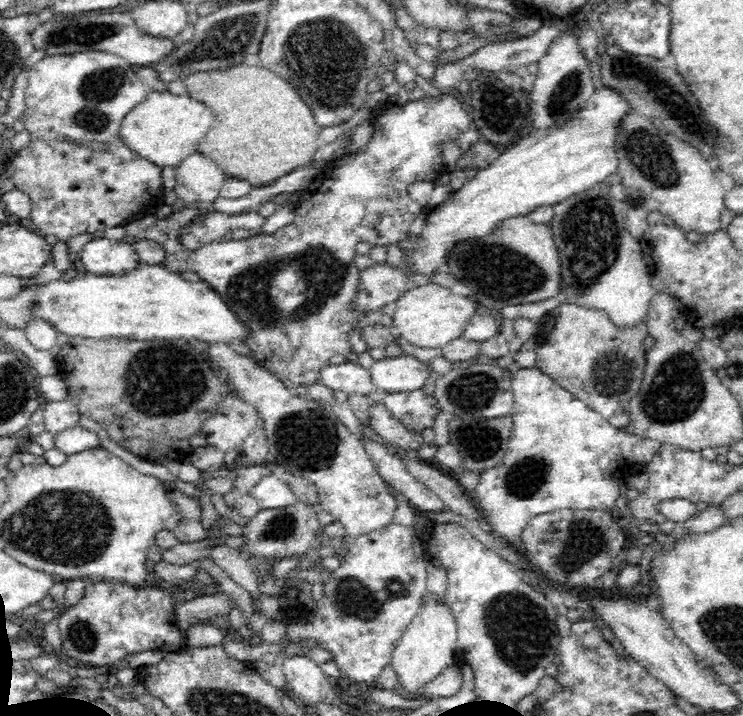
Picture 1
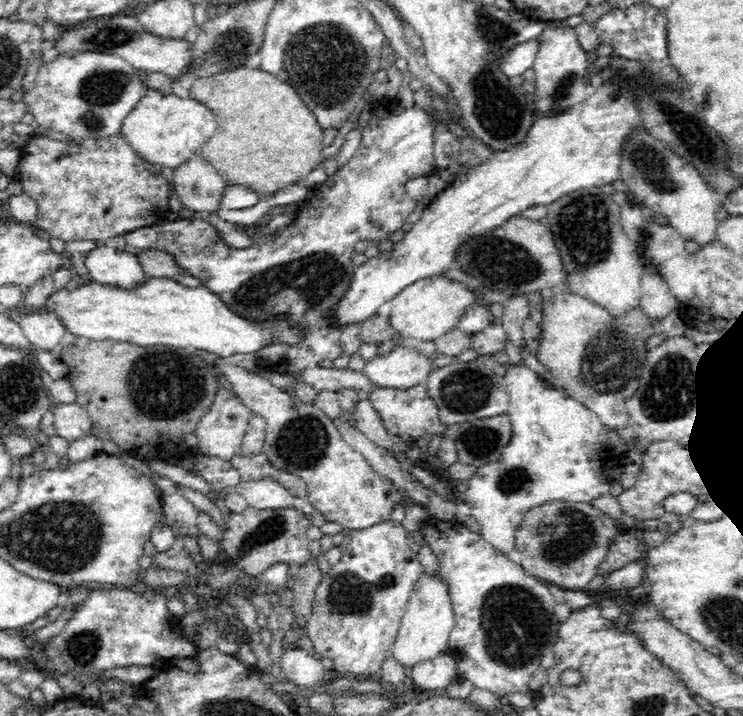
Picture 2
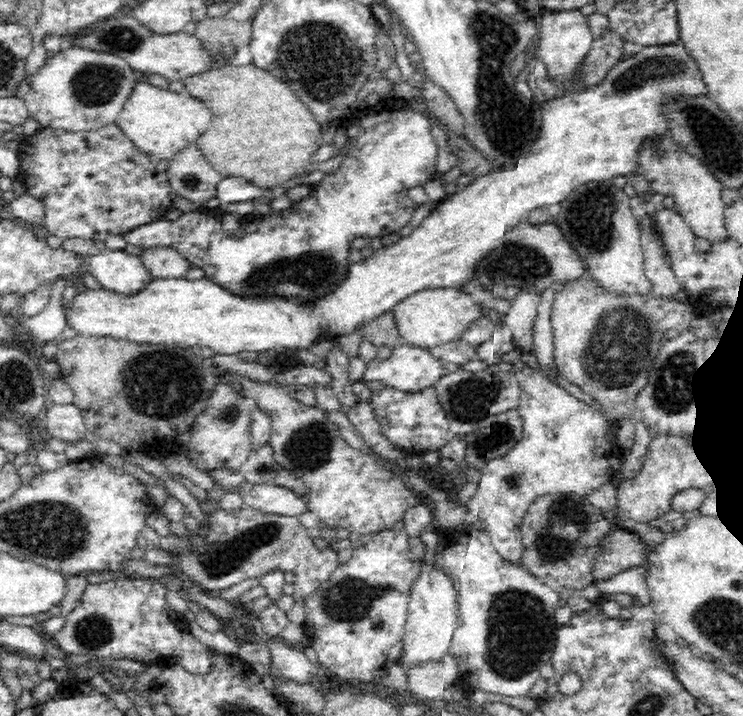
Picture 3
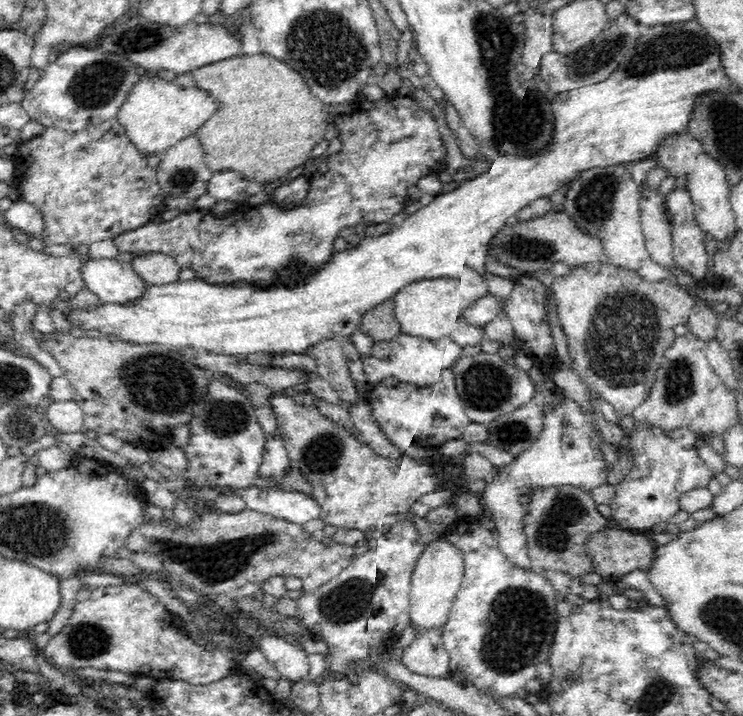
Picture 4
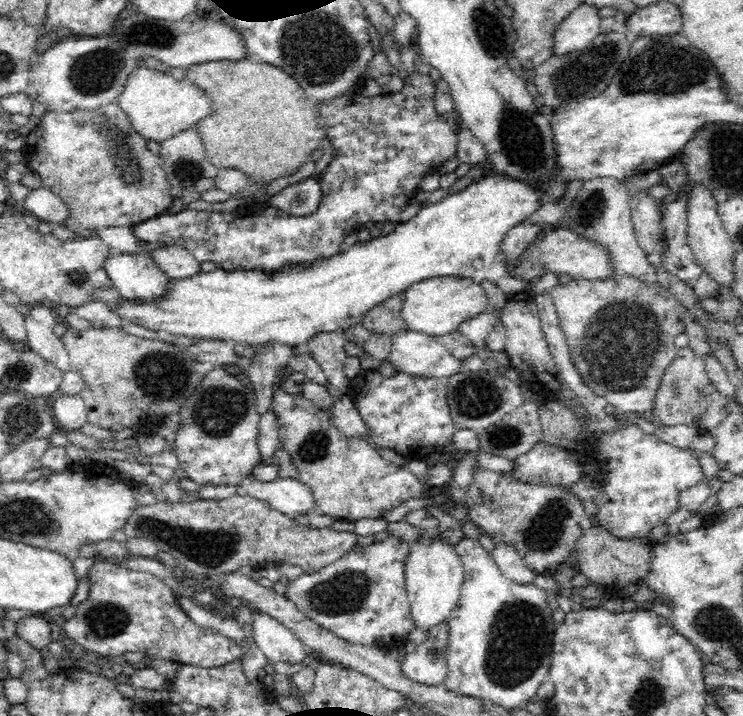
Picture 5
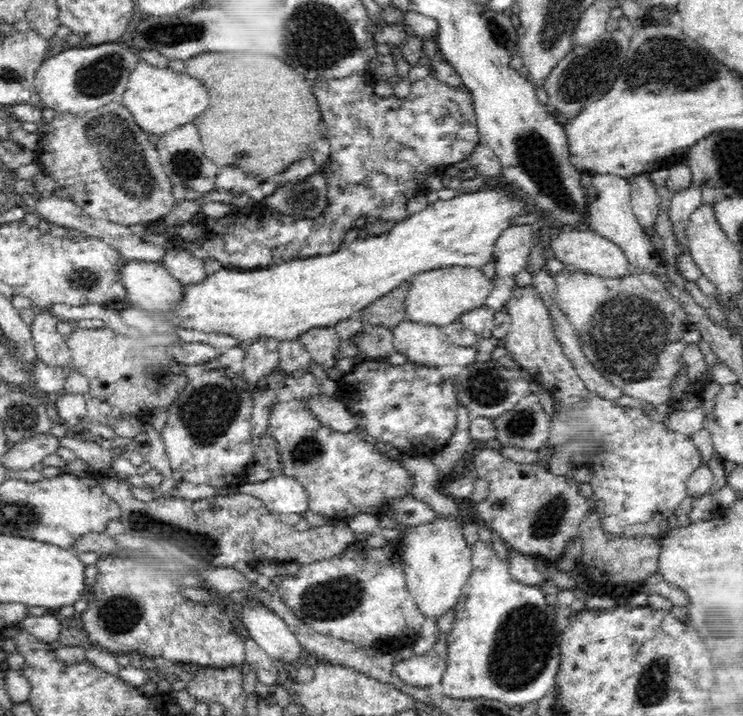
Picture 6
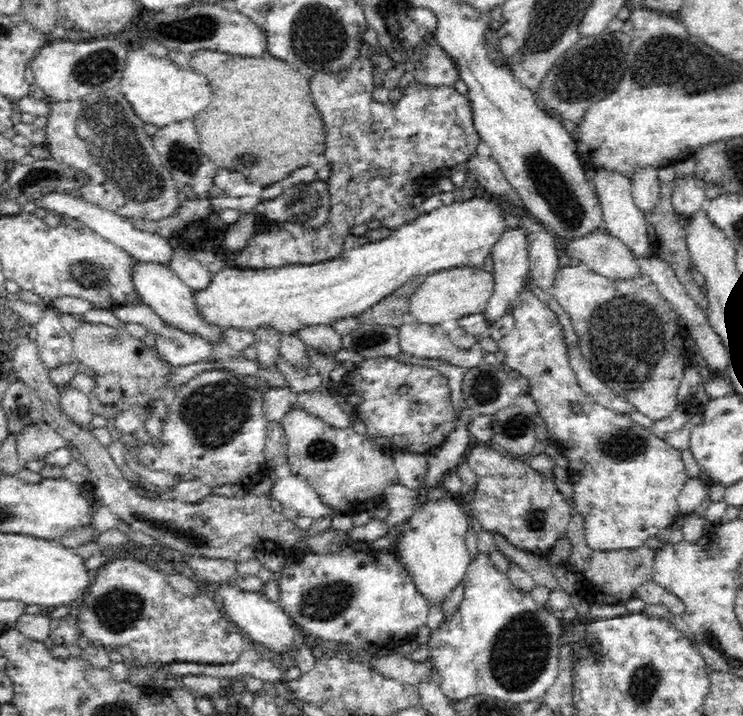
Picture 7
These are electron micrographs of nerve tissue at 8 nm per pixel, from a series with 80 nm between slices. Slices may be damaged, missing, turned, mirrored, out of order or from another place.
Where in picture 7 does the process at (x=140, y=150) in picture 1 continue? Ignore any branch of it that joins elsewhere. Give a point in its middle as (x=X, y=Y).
(x=161, y=92)

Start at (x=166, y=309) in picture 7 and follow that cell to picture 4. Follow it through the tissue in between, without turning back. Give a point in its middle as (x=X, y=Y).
(x=116, y=282)

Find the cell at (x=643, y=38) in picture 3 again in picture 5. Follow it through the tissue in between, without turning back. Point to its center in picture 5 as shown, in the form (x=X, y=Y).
(x=657, y=18)

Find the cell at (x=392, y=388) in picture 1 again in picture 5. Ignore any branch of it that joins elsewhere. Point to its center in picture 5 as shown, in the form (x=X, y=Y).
(x=414, y=353)

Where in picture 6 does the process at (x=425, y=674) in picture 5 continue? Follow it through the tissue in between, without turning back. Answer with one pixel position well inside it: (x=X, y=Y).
(x=426, y=671)

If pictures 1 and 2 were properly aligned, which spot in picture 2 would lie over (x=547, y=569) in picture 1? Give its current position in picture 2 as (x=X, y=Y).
(x=544, y=562)

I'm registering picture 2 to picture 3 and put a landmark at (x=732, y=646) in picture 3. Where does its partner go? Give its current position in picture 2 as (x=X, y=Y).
(x=736, y=642)

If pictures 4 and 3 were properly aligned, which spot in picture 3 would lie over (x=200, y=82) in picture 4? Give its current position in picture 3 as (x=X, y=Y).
(x=193, y=88)

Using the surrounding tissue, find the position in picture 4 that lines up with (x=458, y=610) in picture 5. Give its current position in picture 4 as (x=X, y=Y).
(x=458, y=599)

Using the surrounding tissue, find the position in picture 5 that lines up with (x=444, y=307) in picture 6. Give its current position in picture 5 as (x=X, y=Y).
(x=442, y=314)

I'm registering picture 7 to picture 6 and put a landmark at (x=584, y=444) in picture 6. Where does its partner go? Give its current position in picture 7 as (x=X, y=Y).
(x=574, y=452)

